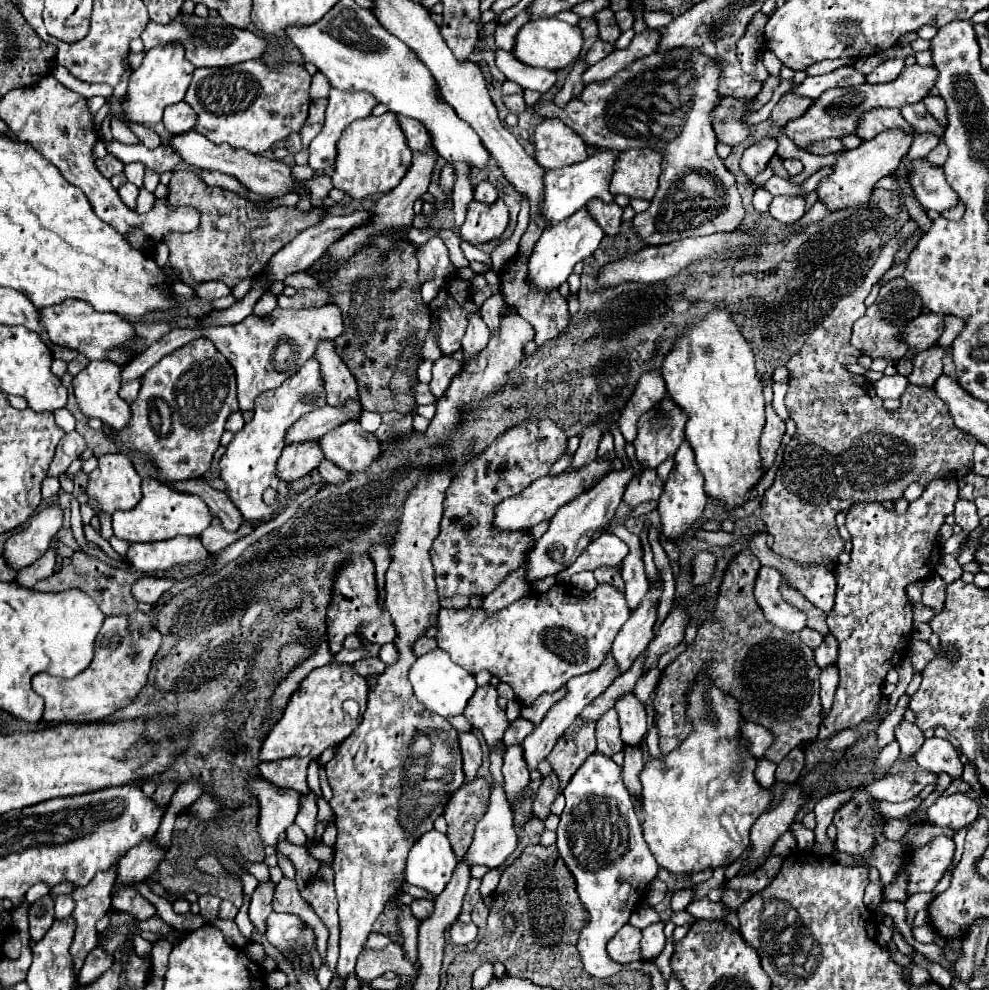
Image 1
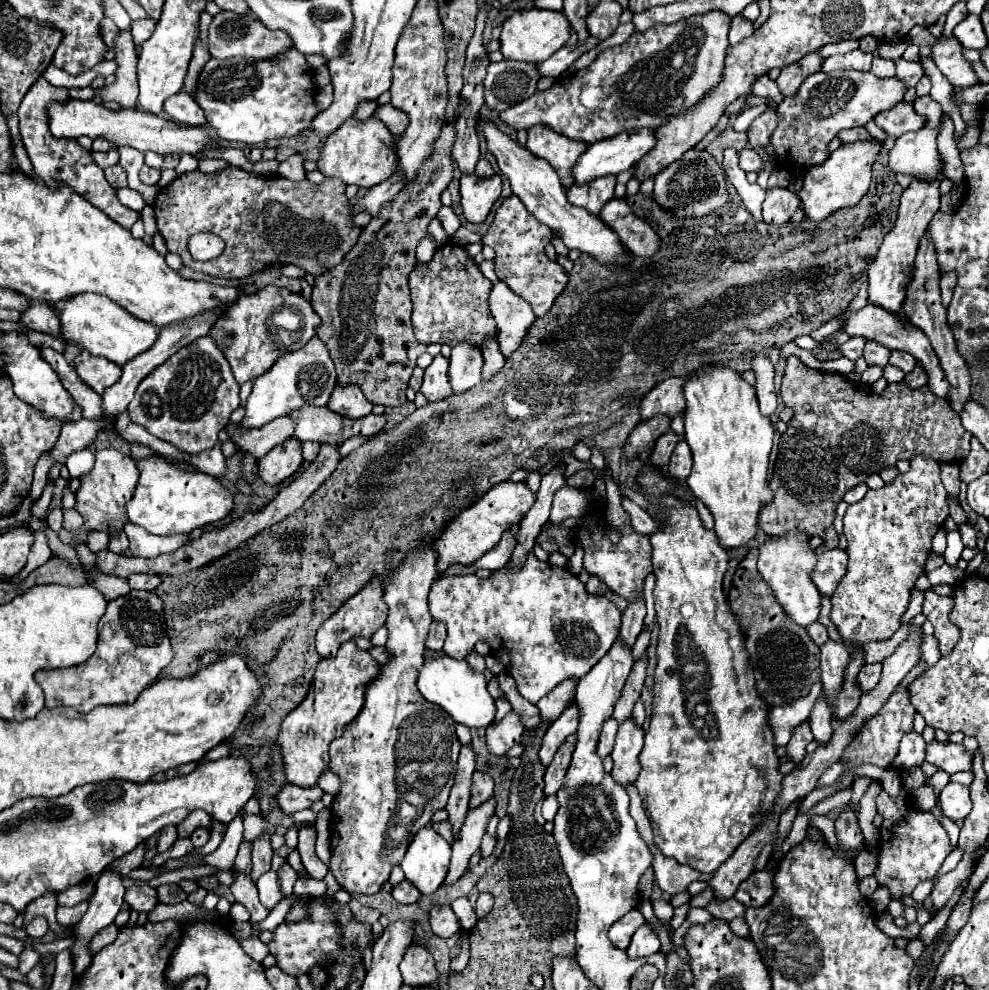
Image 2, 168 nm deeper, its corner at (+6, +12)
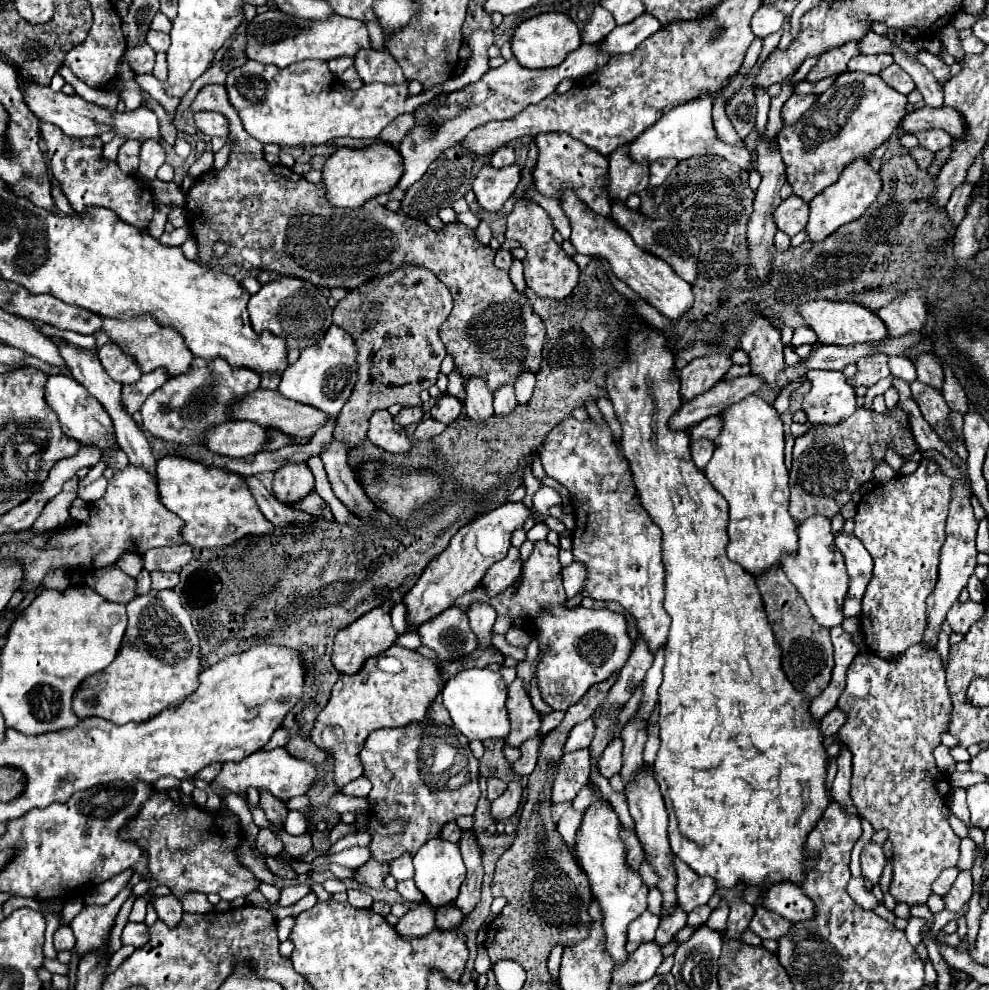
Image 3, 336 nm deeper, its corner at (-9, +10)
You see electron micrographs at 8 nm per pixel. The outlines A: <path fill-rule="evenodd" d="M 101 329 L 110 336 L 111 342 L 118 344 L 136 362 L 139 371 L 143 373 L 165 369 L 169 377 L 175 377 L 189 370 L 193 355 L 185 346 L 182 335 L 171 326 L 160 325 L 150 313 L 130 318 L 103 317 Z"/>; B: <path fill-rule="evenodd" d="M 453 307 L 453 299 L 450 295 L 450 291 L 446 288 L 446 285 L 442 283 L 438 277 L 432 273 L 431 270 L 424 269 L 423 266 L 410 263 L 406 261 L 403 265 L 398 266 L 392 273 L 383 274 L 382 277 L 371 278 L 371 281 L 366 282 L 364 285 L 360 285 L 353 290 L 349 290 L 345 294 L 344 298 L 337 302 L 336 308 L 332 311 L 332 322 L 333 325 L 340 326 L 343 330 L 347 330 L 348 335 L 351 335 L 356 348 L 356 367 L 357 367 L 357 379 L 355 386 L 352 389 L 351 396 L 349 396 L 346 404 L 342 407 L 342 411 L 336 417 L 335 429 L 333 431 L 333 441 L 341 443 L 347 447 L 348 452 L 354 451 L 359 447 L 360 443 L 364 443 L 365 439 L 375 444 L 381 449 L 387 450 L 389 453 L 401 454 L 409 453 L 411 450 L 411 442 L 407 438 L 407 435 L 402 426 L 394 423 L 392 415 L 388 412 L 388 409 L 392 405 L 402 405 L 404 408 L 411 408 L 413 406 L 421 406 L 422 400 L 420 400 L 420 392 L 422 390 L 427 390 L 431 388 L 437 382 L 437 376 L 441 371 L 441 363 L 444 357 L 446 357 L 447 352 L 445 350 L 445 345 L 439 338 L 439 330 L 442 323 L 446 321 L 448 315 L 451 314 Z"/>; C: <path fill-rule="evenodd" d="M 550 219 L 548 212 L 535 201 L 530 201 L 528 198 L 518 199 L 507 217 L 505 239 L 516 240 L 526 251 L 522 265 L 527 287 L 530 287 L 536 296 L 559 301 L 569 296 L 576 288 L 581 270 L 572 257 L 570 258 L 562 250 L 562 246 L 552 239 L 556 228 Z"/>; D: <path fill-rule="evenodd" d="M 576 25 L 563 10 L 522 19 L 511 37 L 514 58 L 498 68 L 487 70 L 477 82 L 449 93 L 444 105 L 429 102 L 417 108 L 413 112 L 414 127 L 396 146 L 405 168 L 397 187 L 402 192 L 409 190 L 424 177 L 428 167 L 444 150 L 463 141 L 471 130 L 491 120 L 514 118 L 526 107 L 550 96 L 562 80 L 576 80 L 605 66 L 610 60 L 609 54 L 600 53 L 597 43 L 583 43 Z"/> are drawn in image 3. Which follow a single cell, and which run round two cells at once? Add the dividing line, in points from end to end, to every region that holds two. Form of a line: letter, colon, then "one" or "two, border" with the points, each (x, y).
A: one
B: two, border (386, 409), (376, 409), (370, 415), (366, 431), (367, 438)
C: one
D: two, border (583, 43), (555, 66), (542, 68), (525, 67), (514, 57)

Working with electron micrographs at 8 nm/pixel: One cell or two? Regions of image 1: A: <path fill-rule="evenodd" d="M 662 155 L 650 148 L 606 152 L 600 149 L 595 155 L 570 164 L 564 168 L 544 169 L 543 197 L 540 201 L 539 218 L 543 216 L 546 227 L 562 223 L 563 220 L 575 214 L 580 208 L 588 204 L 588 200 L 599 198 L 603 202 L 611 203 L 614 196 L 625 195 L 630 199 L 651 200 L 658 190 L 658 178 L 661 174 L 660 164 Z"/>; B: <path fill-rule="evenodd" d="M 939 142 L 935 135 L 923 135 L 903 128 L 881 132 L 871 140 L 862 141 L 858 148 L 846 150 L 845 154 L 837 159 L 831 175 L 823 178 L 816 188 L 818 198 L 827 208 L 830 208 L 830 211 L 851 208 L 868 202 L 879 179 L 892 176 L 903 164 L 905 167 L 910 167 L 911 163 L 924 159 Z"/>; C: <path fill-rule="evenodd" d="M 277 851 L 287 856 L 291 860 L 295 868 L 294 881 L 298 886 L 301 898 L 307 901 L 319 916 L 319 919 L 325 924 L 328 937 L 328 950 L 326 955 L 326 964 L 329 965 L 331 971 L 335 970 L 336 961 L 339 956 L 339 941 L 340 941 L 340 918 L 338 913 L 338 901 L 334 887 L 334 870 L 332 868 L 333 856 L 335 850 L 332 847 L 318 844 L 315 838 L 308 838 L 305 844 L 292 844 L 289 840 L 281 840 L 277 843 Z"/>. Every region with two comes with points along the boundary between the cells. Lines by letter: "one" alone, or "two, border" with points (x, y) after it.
A: two, border (618, 153), (608, 186), (608, 190), (614, 195)
B: two, border (916, 133), (905, 155), (904, 163)
C: two, border (319, 844), (312, 844), (308, 851), (320, 861), (326, 861), (331, 865)

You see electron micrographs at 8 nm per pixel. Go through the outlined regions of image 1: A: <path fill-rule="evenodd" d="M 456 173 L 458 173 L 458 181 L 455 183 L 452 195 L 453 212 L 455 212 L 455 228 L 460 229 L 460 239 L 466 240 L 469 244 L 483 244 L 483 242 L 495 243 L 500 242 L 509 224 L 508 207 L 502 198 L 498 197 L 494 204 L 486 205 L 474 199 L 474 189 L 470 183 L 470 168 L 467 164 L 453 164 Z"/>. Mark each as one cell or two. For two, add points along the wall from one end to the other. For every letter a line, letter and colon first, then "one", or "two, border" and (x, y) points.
A: two, border (473, 198), (467, 205), (460, 228)

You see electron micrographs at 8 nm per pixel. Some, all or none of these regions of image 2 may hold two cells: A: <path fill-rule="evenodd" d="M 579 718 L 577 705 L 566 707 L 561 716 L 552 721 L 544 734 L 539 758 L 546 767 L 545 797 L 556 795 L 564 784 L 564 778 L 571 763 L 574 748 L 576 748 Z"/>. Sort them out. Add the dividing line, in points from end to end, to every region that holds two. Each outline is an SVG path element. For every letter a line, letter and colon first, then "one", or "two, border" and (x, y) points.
A: two, border (575, 734), (571, 734), (560, 745), (546, 767)

